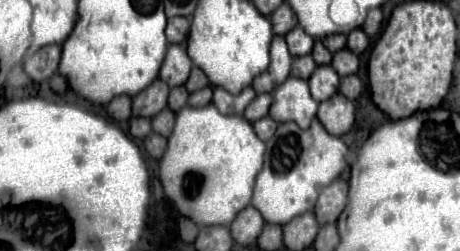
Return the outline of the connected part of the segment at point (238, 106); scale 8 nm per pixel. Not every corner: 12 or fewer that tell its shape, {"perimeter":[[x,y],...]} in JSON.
{"perimeter":[[214,87],[212,103],[220,113],[242,115],[256,97],[252,87],[238,95]]}

